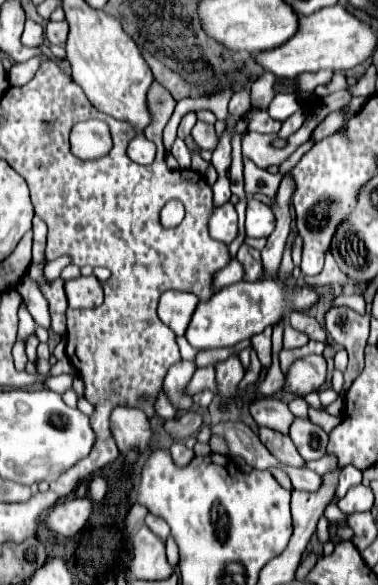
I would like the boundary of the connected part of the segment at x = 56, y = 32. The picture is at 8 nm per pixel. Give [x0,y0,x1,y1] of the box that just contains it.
[45,21,69,47]

